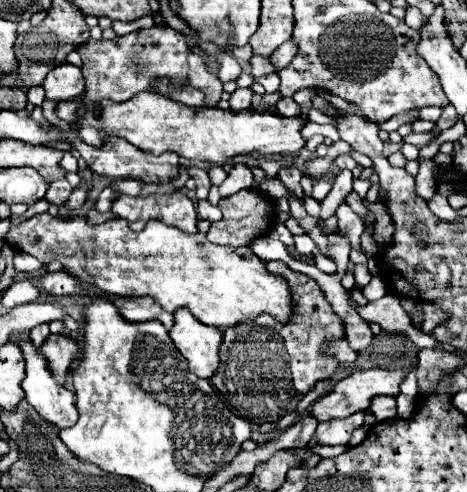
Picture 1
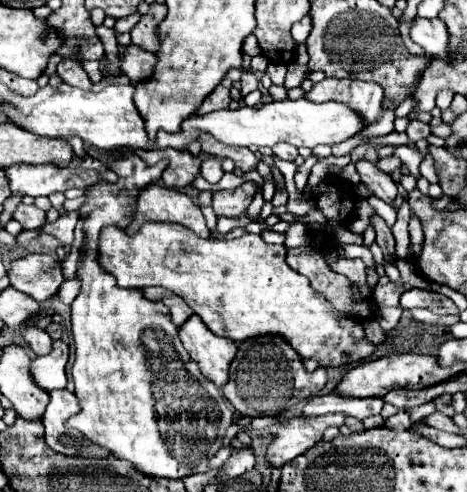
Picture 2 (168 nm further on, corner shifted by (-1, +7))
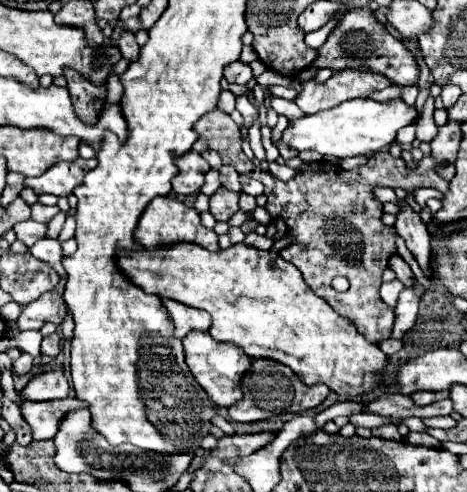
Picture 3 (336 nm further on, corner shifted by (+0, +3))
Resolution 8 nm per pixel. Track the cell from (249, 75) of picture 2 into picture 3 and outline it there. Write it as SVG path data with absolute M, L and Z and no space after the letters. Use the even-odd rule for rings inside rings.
M236 61L236 63L230 63L226 69L224 69L224 77L228 83L238 83L238 85L246 85L250 79L252 79L252 69L250 65L242 63L242 61Z

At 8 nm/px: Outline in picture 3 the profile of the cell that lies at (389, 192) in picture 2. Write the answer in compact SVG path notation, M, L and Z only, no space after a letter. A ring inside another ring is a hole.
M400 205L402 213L396 219L396 233L406 241L408 251L414 255L414 259L418 261L420 269L424 271L424 277L432 279L432 273L428 273L428 265L432 263L432 247L430 247L430 231L428 225L424 225L424 221L420 219L420 213L414 213L412 207L408 205Z

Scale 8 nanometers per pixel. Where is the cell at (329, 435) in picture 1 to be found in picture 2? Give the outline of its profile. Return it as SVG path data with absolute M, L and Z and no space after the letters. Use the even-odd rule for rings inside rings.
M329 413L319 417L293 417L285 425L281 425L277 437L267 449L267 459L271 467L285 465L293 457L299 457L317 441L329 427L343 427L345 415L343 413Z

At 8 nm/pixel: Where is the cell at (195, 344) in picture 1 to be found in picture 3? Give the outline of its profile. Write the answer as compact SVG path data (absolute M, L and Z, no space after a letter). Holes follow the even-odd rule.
M200 331L188 333L188 337L184 337L182 343L184 343L186 365L190 367L192 375L202 385L202 389L208 393L212 403L218 407L234 405L234 401L238 401L242 397L240 377L244 377L244 373L250 369L252 359L240 347L236 347L232 343L218 343L208 333L200 333Z

